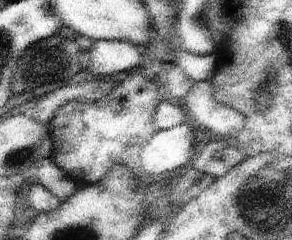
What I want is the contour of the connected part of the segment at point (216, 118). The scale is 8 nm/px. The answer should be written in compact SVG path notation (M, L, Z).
M211 81L196 82L179 102L188 116L188 122L195 128L209 128L215 130L215 135L223 134L223 137L231 137L231 132L239 134L243 130L243 124L241 130L239 126L231 128L233 108L216 102Z

